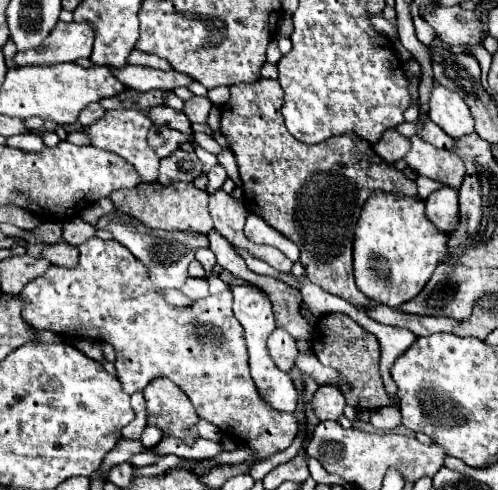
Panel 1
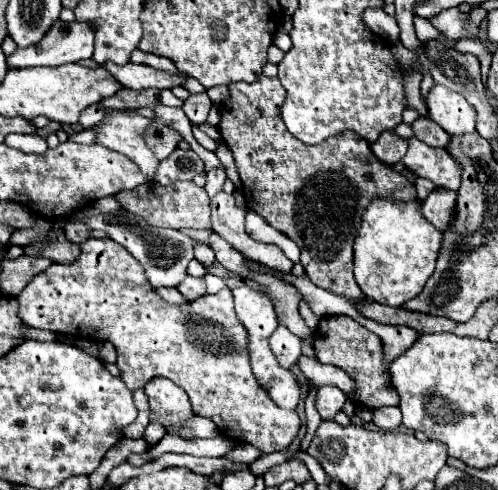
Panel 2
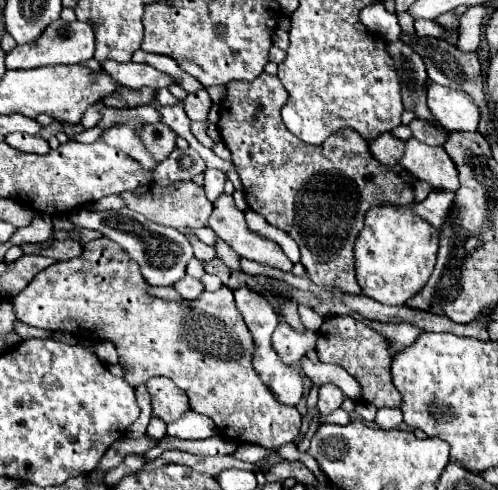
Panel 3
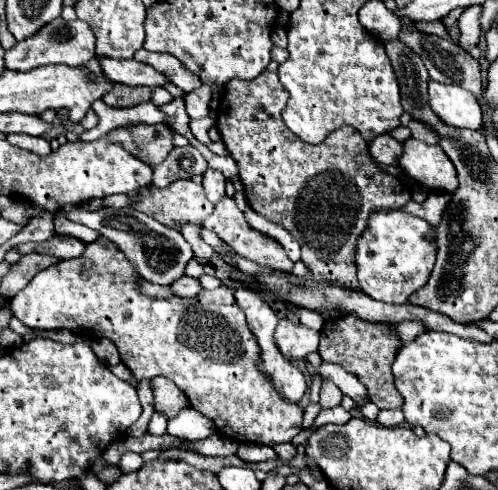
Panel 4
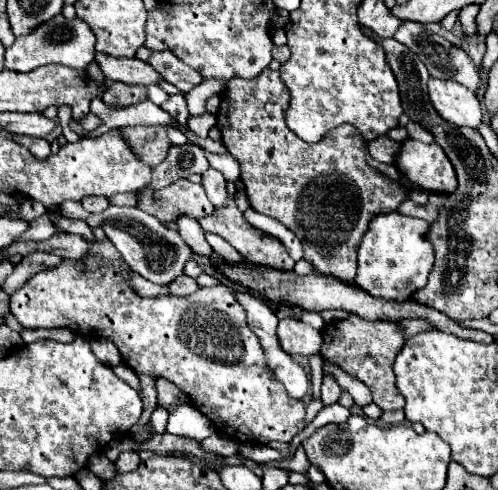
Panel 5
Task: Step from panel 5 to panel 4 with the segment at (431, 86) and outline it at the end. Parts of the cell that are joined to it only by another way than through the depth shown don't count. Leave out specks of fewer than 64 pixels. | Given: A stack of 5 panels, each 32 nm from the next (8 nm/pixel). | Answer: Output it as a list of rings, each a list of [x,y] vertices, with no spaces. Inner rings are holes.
[[[430,80],[428,104],[434,114],[452,128],[478,130],[482,124],[482,110],[476,98],[458,84],[440,84]]]

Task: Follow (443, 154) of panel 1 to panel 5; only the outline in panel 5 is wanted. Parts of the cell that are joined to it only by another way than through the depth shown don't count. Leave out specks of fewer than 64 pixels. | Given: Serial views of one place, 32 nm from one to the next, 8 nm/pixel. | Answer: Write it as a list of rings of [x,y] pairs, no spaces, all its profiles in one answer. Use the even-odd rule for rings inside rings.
[[[412,138],[404,140],[396,166],[412,184],[426,192],[452,194],[456,190],[454,166],[438,144],[424,144]]]

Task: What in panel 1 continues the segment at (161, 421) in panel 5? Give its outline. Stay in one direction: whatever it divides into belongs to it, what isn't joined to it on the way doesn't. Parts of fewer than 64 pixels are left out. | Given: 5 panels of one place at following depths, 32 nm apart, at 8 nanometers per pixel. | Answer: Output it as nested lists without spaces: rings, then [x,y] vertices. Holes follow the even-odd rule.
[[[154,426],[146,428],[142,432],[142,436],[140,436],[140,442],[142,442],[144,448],[154,448],[160,440],[162,440],[162,430],[160,428],[154,428]]]

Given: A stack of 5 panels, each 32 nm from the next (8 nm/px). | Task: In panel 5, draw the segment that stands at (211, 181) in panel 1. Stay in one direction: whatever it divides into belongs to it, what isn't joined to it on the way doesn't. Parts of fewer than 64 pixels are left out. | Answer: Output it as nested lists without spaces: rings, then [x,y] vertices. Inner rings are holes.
[[[208,168],[204,174],[202,174],[202,186],[208,194],[208,200],[214,204],[214,206],[222,206],[228,198],[228,192],[226,192],[226,180],[224,176],[214,170],[214,168]]]

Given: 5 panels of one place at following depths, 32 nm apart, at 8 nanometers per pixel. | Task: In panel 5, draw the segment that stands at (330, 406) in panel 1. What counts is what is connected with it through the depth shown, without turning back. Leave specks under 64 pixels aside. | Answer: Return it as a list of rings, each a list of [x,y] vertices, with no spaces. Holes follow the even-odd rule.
[[[326,376],[322,382],[322,404],[330,406],[336,404],[340,398],[340,386],[334,382],[332,376]]]

